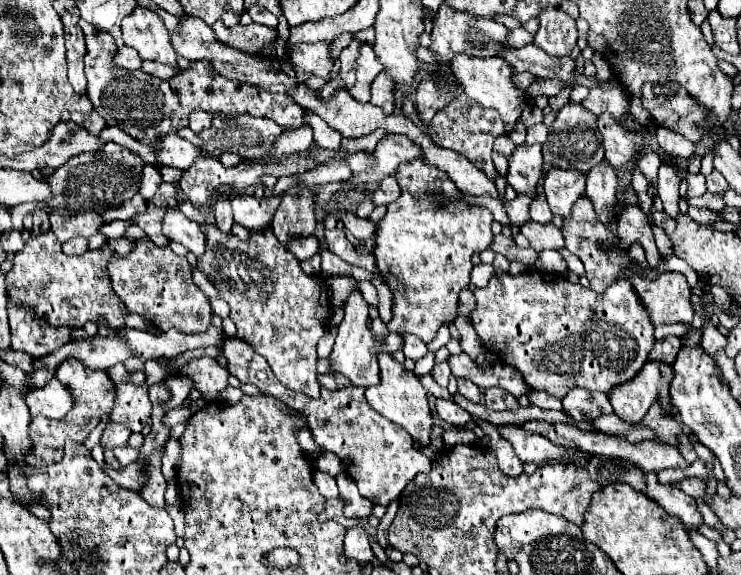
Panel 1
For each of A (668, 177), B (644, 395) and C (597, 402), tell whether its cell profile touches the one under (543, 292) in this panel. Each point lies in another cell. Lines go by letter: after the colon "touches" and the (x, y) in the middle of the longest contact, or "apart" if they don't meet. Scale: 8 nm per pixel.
A: apart
B: touches (630, 378)
C: touches (586, 389)

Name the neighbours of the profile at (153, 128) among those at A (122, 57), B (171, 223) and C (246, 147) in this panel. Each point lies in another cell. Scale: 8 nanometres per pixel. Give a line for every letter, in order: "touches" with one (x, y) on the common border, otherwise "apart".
A: touches (120, 66)
B: apart
C: touches (255, 116)

